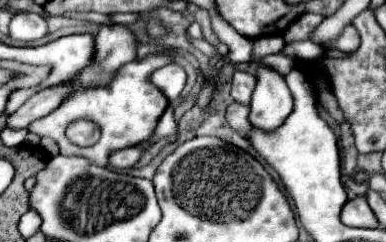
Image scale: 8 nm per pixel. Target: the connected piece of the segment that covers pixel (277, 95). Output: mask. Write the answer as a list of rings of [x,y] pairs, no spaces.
[[[259,67],[257,69],[257,87],[251,99],[249,123],[255,129],[271,133],[283,125],[283,121],[293,111],[291,91],[277,71]]]

